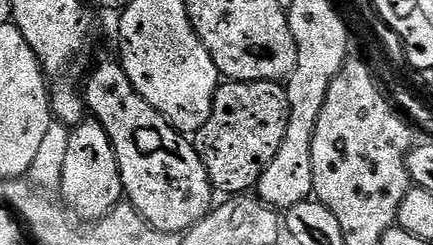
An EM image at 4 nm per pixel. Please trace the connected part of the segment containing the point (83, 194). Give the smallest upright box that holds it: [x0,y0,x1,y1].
[58,119,125,223]

